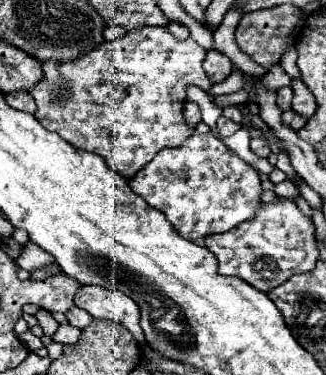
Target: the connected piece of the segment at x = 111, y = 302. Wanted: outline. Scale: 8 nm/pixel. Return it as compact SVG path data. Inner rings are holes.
M81 286L75 294L75 306L87 310L93 318L107 318L123 324L139 344L145 342L143 330L139 326L139 306L113 288L103 286Z

